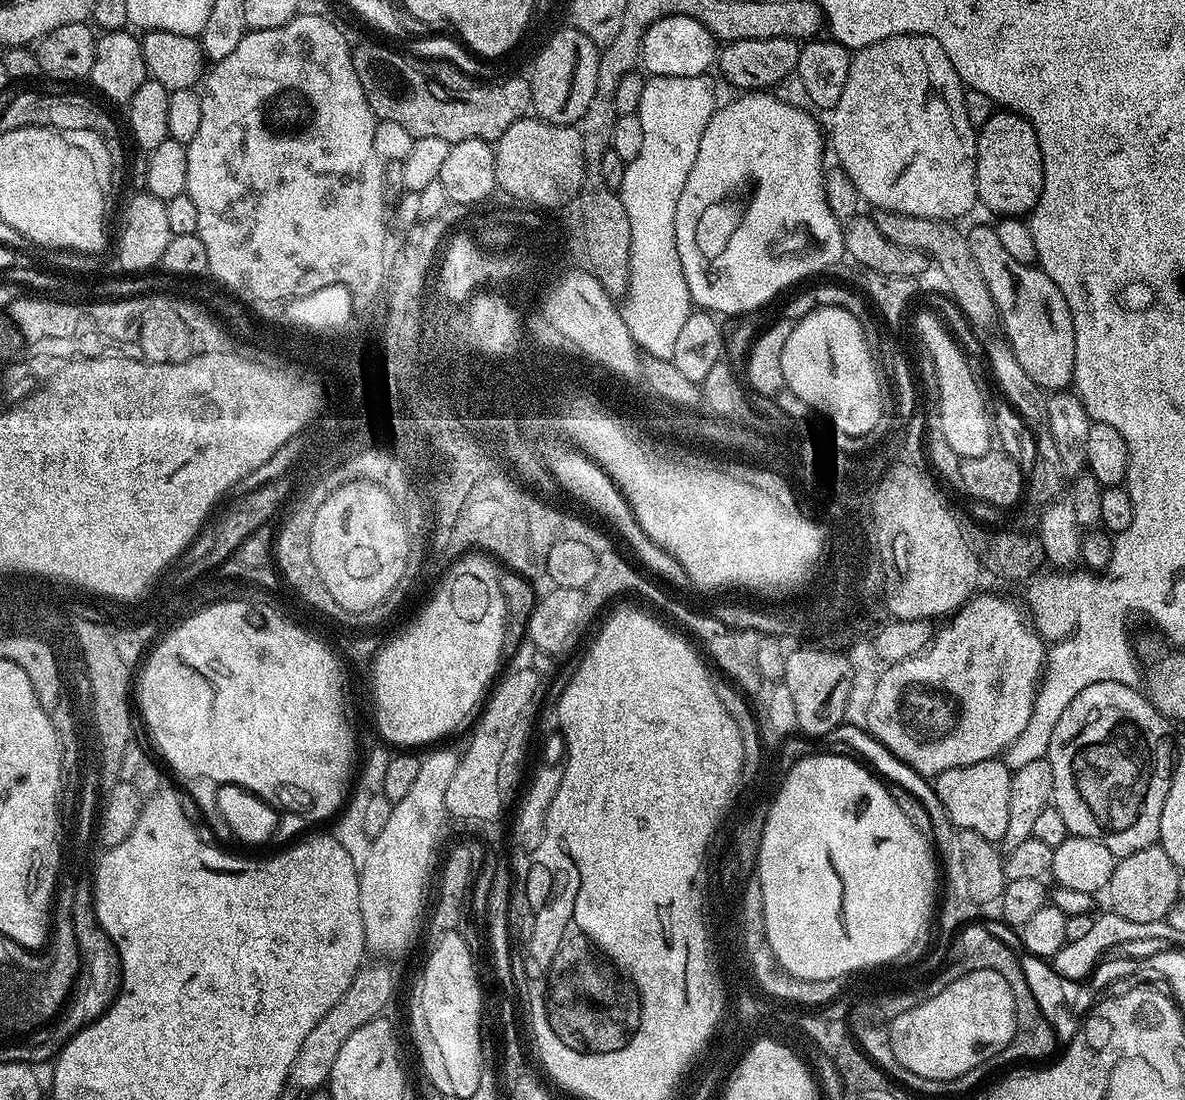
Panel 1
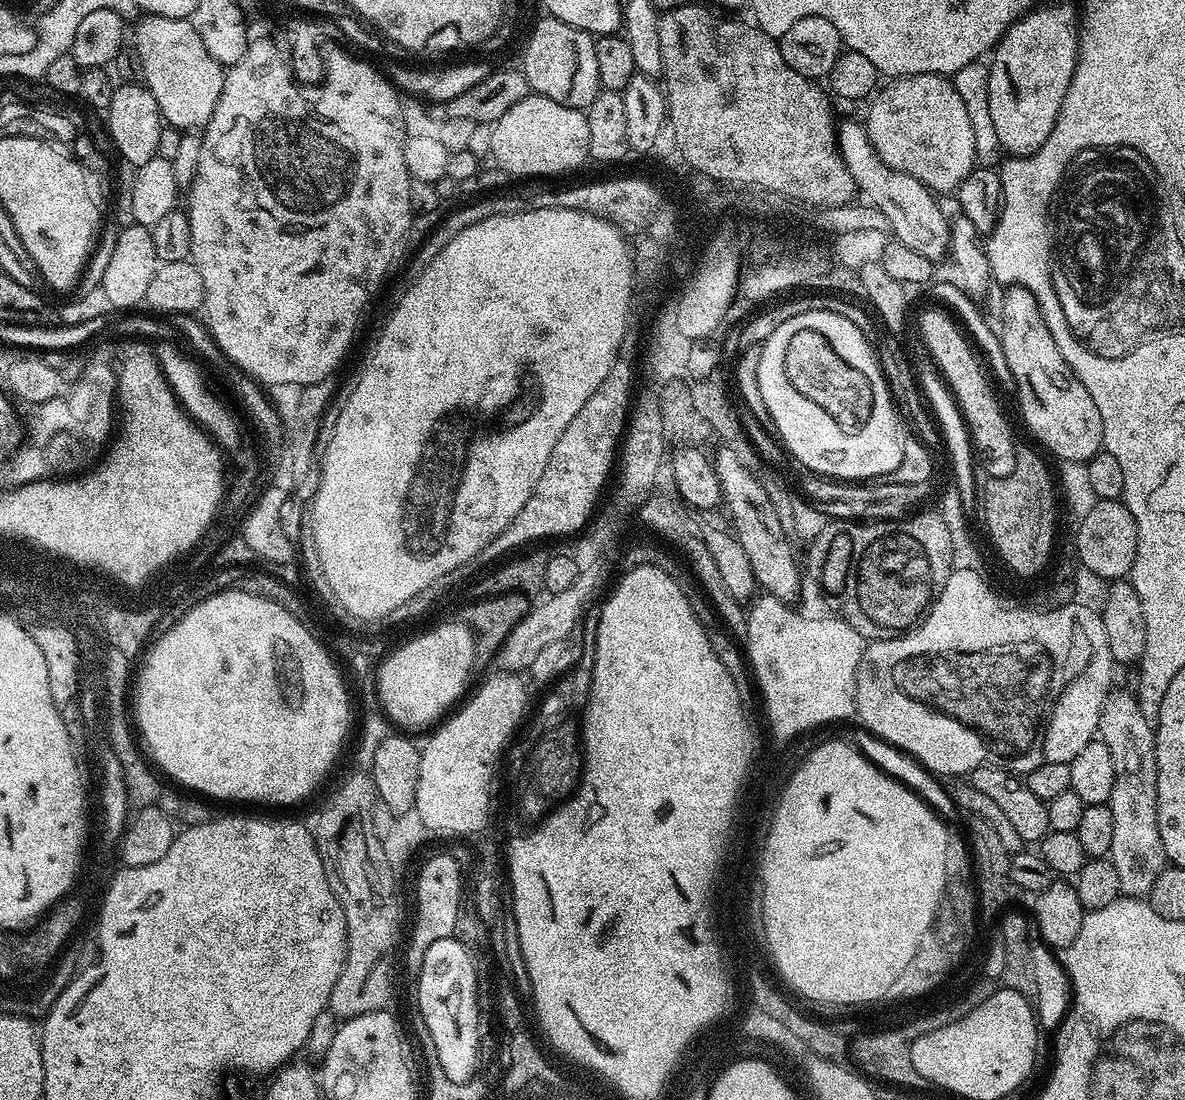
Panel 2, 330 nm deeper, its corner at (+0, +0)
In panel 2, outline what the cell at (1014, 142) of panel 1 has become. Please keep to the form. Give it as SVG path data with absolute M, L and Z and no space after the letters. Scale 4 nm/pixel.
M1044 2L1013 22L992 49L988 64L990 118L1000 147L1009 157L1027 158L1047 145L1066 90L1070 90L1079 49L1078 8Z

